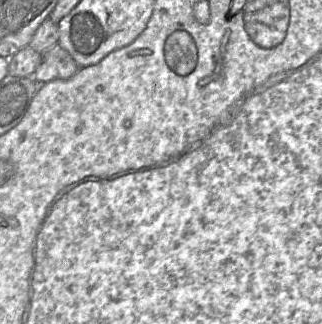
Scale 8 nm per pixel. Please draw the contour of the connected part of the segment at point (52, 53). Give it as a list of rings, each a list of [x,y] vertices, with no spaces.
[[[56,44],[41,54],[41,59],[33,78],[39,84],[55,79],[68,79],[79,68],[72,56],[59,44]]]

